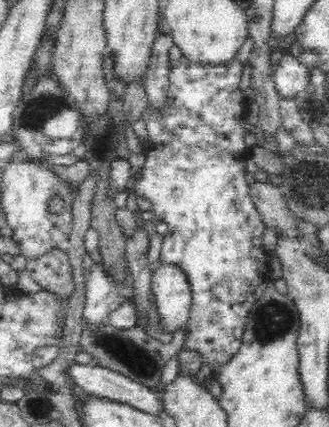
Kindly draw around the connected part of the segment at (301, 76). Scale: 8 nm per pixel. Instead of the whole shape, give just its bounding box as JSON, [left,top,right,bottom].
[272,53,310,102]

